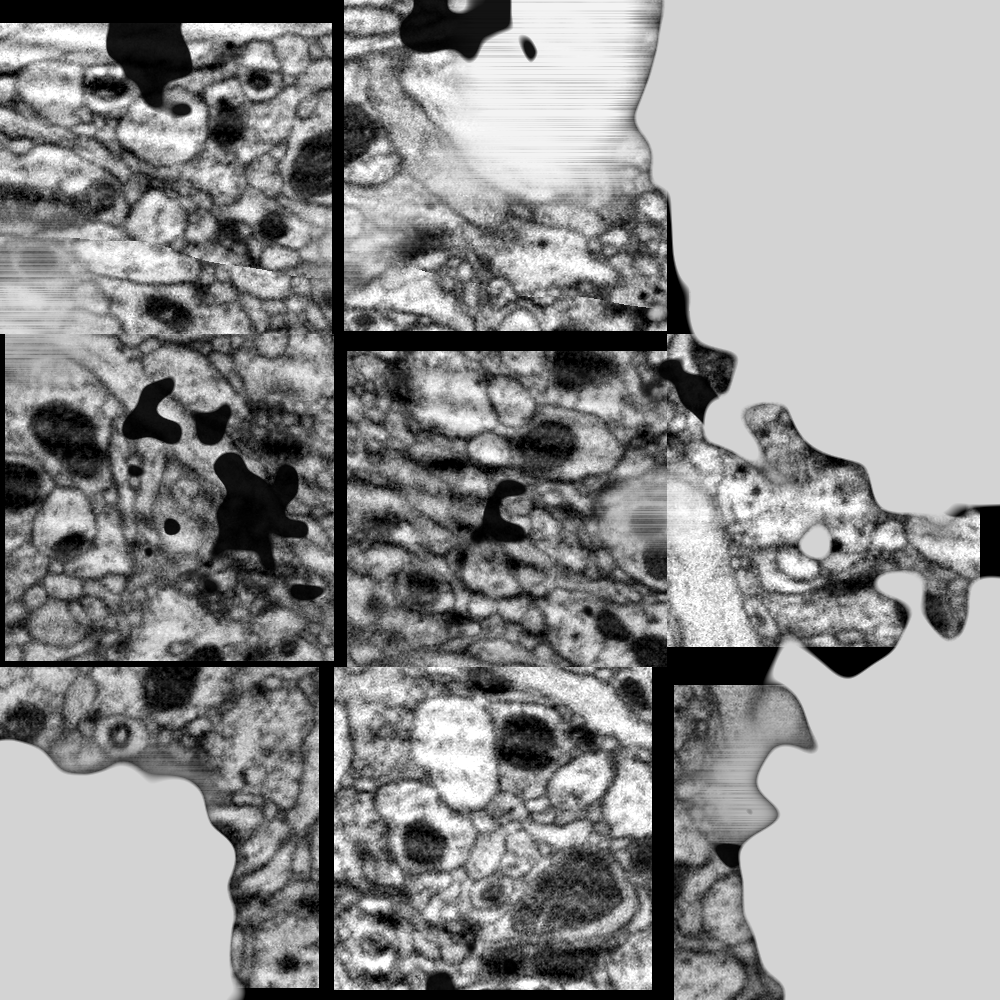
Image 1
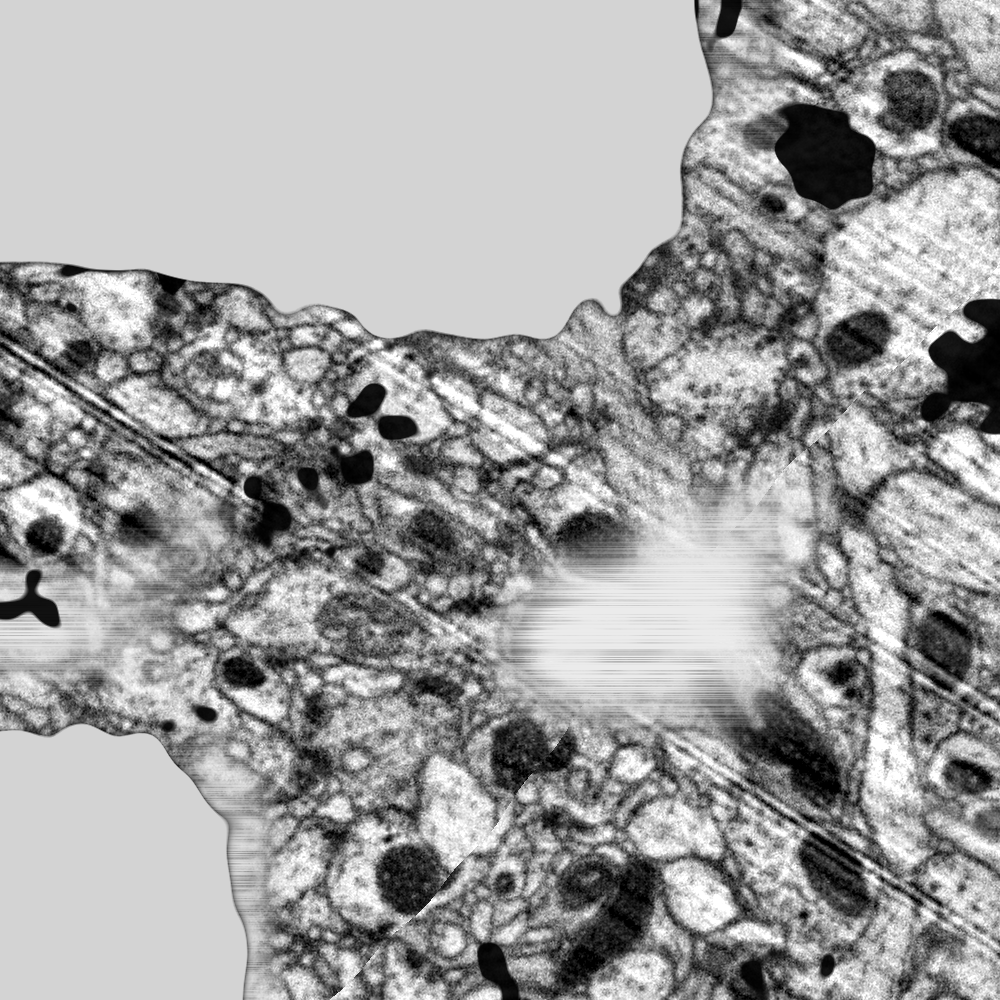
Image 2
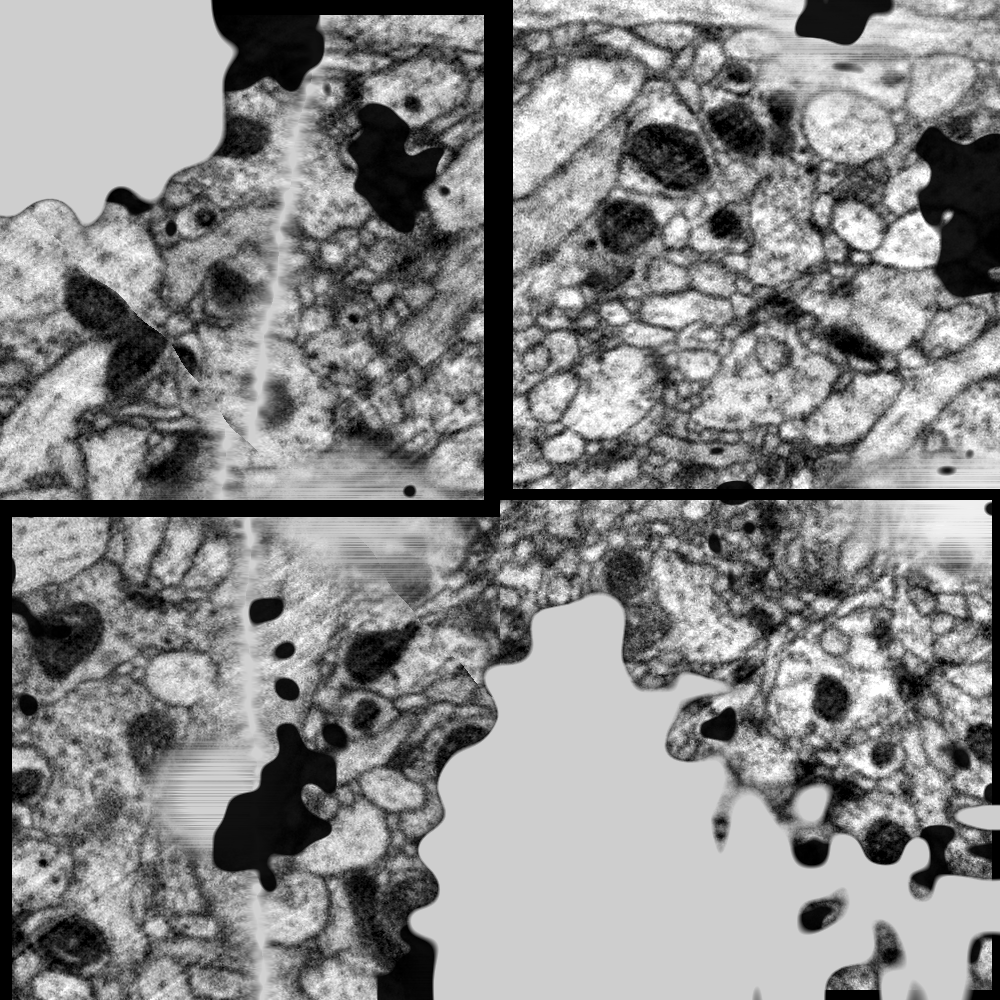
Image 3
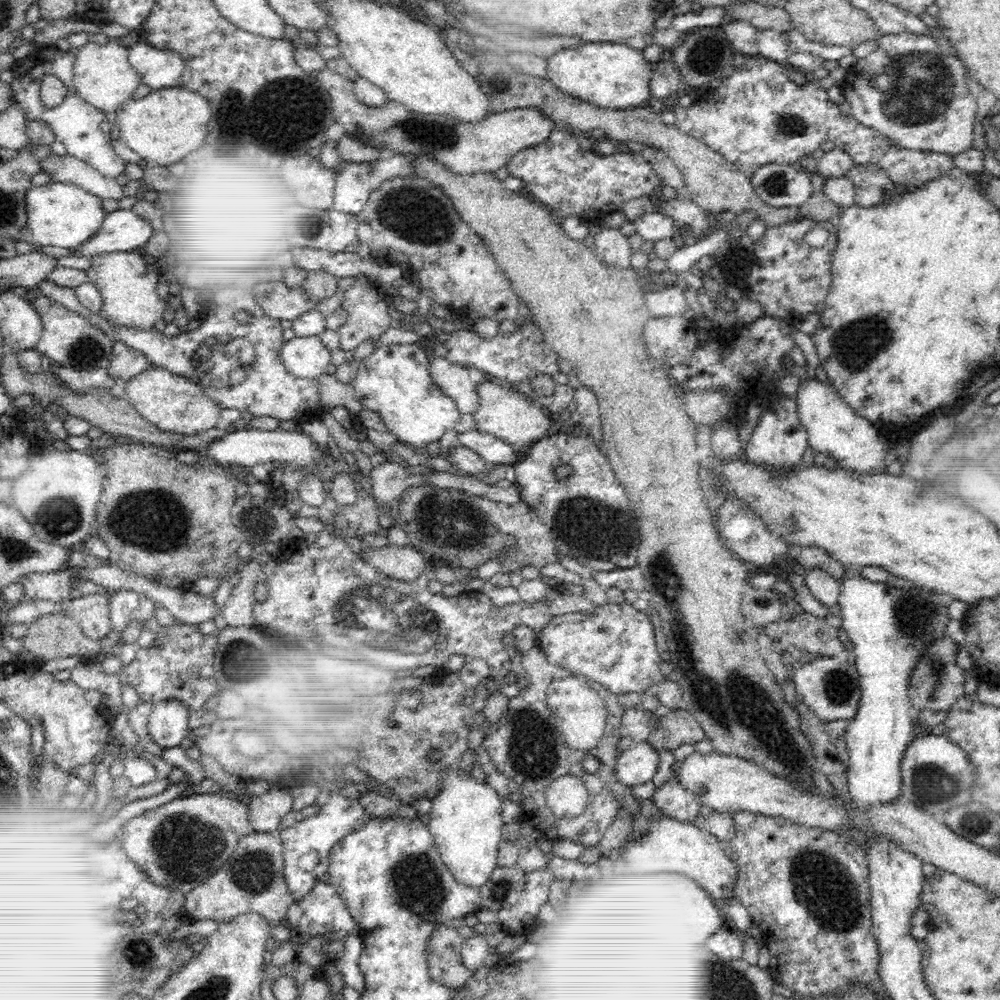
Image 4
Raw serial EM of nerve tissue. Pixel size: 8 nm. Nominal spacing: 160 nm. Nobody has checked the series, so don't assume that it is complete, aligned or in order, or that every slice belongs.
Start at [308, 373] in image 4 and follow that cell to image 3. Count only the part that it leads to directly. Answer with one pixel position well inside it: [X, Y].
[701, 364]

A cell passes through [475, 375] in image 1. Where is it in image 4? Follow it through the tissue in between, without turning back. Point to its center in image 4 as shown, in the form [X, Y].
[395, 382]

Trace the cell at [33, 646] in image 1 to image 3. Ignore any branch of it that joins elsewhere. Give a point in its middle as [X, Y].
[980, 679]

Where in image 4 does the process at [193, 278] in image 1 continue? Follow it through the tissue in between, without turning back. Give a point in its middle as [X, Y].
[58, 215]

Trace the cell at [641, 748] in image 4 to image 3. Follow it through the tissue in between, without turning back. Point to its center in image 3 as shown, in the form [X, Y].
[386, 788]

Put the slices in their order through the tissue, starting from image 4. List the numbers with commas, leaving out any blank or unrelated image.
4, 2, 3, 1

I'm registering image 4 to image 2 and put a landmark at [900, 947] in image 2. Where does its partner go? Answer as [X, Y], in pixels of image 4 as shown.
[890, 958]

